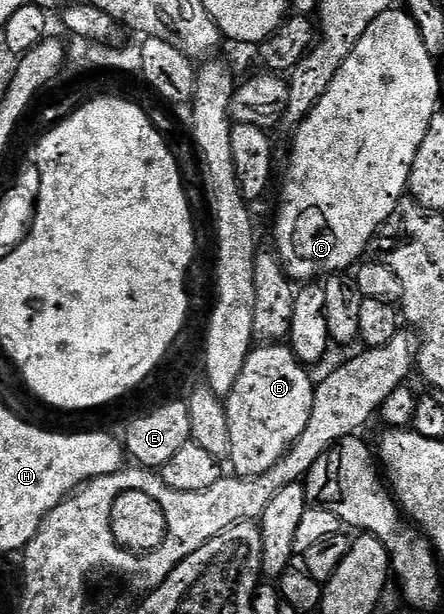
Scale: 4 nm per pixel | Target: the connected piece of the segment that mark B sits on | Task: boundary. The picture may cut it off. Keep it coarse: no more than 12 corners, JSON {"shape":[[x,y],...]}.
{"shape":[[251,348],[225,398],[229,464],[259,477],[300,439],[315,382]]}

